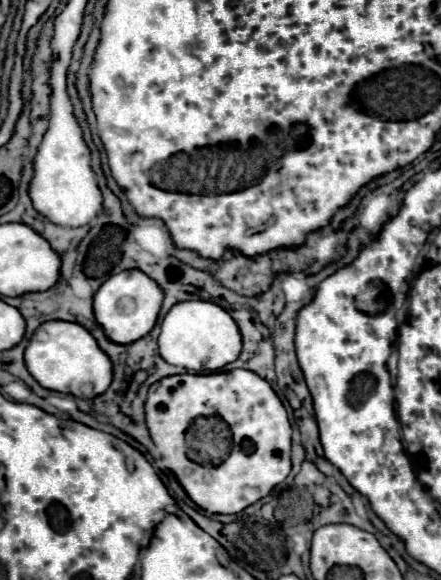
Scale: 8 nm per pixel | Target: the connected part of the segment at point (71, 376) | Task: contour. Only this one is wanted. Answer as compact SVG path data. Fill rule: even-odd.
M61 320L43 322L35 330L25 348L25 366L43 388L85 400L103 394L113 378L111 362L107 354L97 346L95 338L81 324Z

